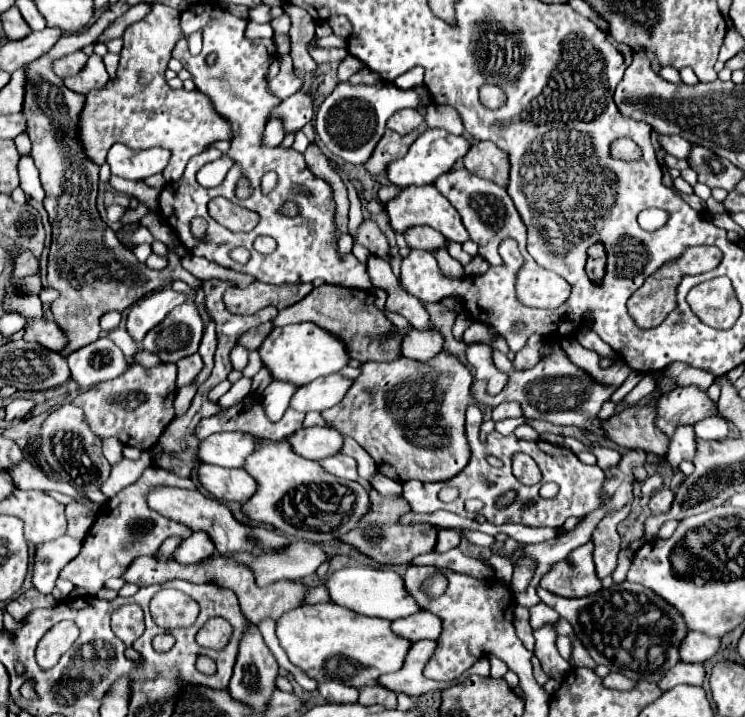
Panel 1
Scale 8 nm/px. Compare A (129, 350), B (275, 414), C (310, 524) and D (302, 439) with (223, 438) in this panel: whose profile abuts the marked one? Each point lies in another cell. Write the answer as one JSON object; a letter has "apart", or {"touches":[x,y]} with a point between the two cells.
{"A":"apart","B":"apart","C":{"touches":[250,454]},"D":"apart"}

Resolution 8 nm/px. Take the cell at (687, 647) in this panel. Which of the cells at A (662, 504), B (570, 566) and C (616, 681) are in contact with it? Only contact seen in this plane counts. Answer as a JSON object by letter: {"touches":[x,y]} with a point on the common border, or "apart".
{"A":"apart","B":"apart","C":"apart"}

